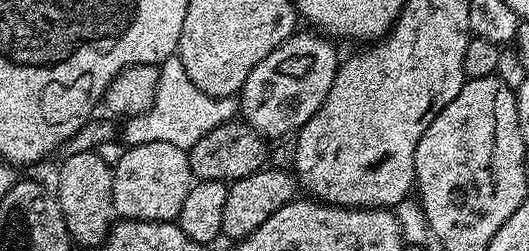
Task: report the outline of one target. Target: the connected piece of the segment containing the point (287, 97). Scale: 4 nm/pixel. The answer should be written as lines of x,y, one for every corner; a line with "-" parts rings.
297,31
262,58
238,93
243,121
261,136
280,140
298,132
317,113
333,86
340,57
331,39
321,33

